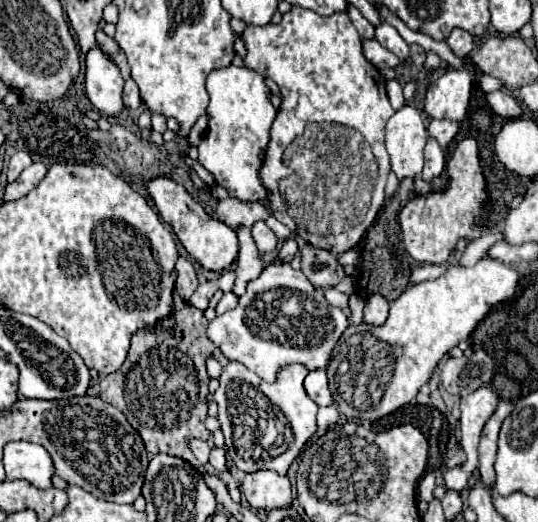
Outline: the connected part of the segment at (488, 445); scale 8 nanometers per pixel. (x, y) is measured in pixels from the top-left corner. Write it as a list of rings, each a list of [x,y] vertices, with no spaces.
[[[501,401],[495,409],[495,413],[489,417],[489,421],[483,427],[481,433],[481,443],[479,443],[479,473],[481,481],[493,489],[495,485],[495,453],[497,453],[497,435],[501,429],[501,421],[513,411],[513,405],[509,401]]]

